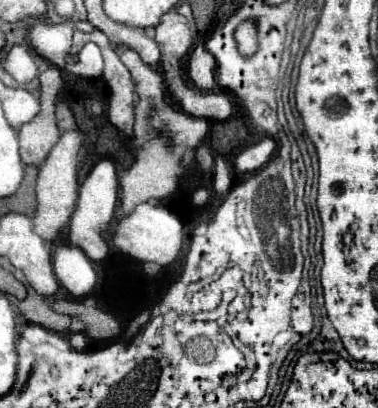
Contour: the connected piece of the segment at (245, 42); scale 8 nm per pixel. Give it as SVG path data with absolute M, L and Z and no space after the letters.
M252 19L242 21L236 27L236 31L234 31L234 39L238 43L240 55L250 57L252 53L256 53L256 49L258 49L258 29L256 29L256 21L252 21Z

